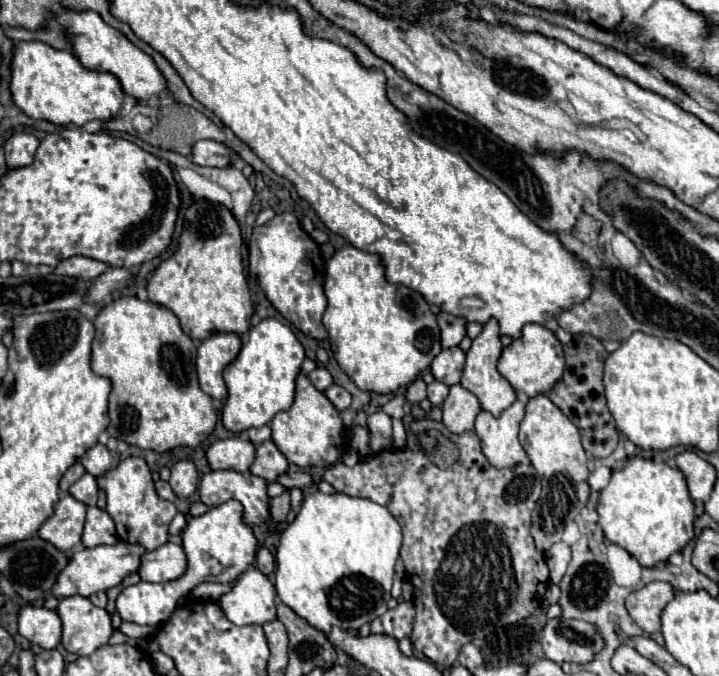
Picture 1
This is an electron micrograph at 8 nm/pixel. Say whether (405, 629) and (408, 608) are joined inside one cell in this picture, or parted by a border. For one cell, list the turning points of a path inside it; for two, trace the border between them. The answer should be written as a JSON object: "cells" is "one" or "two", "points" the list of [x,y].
{"cells":"one","points":[[409,619]]}

